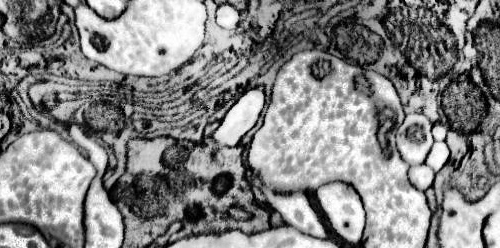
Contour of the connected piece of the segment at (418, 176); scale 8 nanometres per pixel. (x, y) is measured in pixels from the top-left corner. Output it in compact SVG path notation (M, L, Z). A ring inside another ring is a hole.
M421 164L421 166L411 166L409 170L409 180L415 188L419 190L427 190L429 186L433 186L433 180L435 180L435 172L427 166L427 164Z

